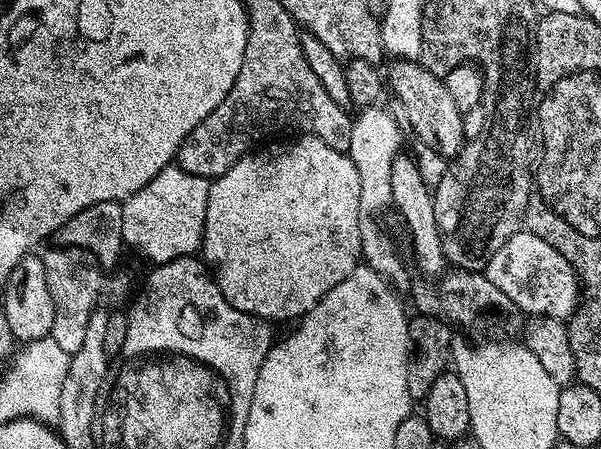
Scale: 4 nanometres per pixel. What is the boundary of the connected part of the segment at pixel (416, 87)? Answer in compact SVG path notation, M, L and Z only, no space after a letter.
M418 60L394 62L395 66L389 73L389 89L395 92L397 100L403 104L403 113L415 132L415 137L427 149L440 153L446 159L452 159L460 153L463 145L462 119L463 112L453 103L449 96L449 87L446 80L429 71L419 64Z

